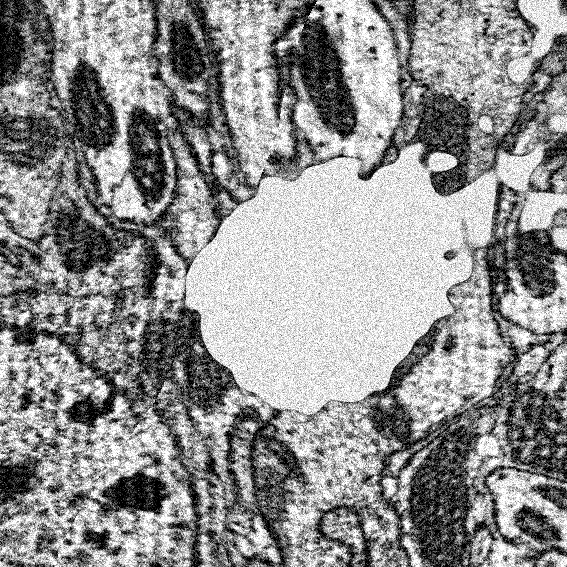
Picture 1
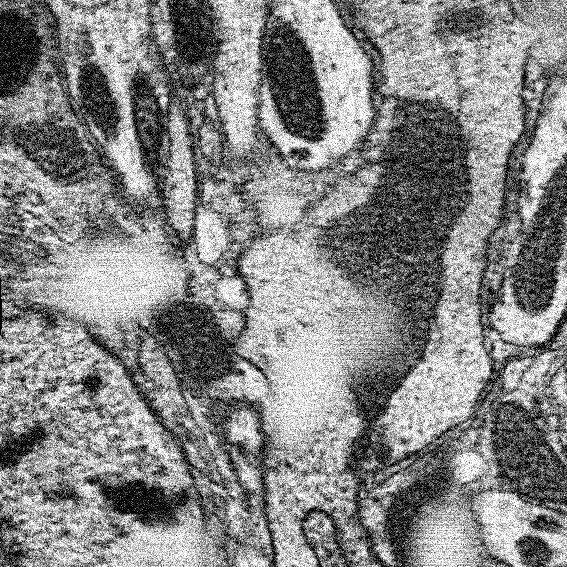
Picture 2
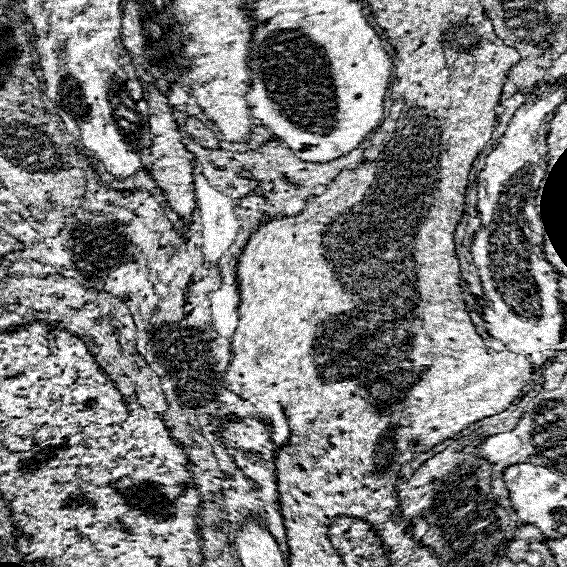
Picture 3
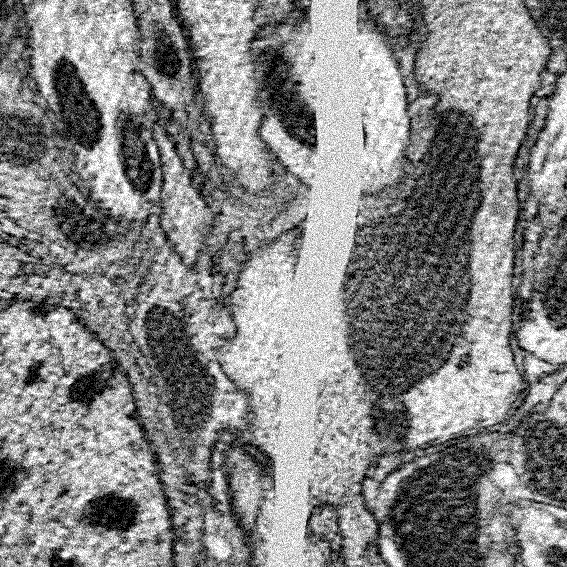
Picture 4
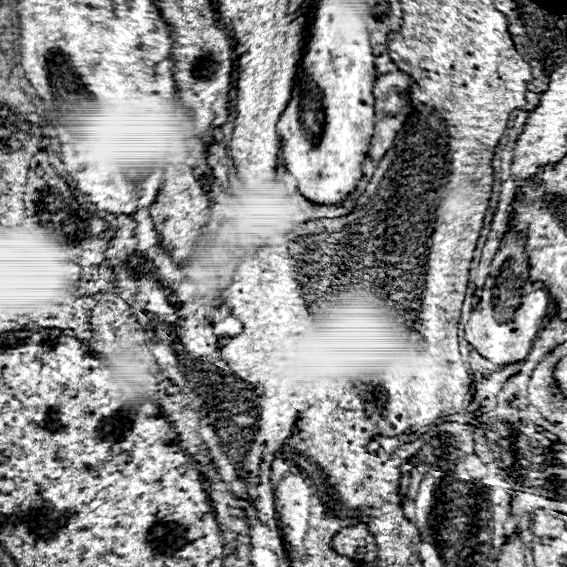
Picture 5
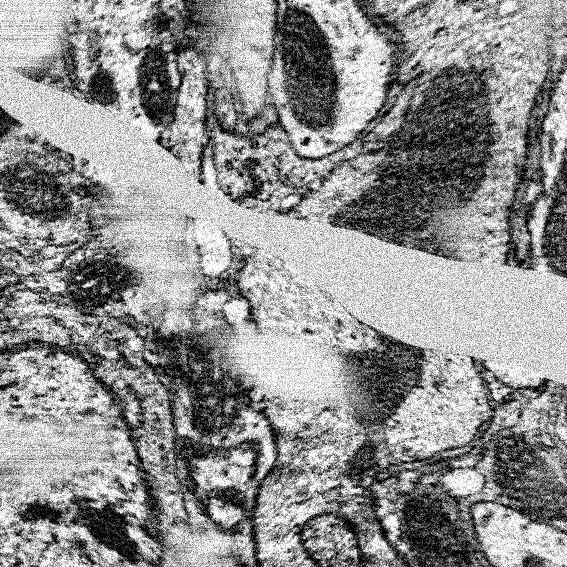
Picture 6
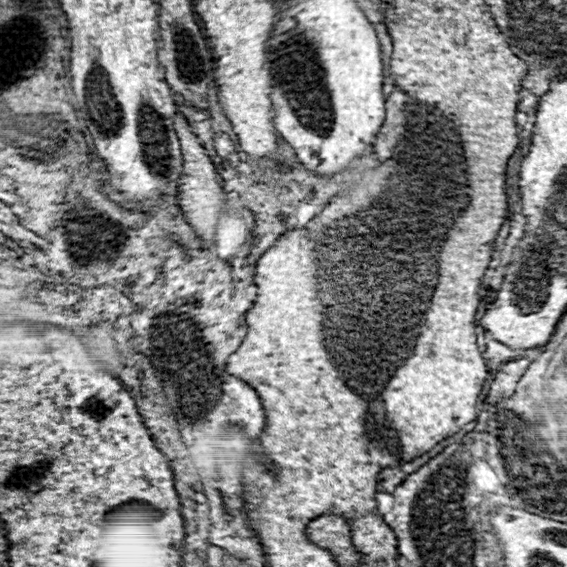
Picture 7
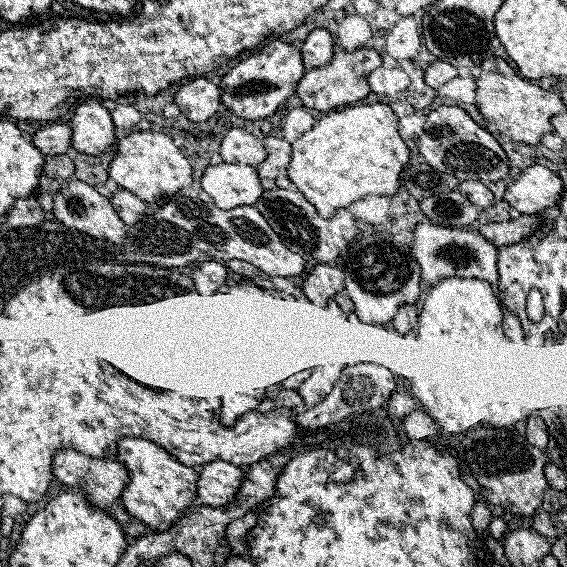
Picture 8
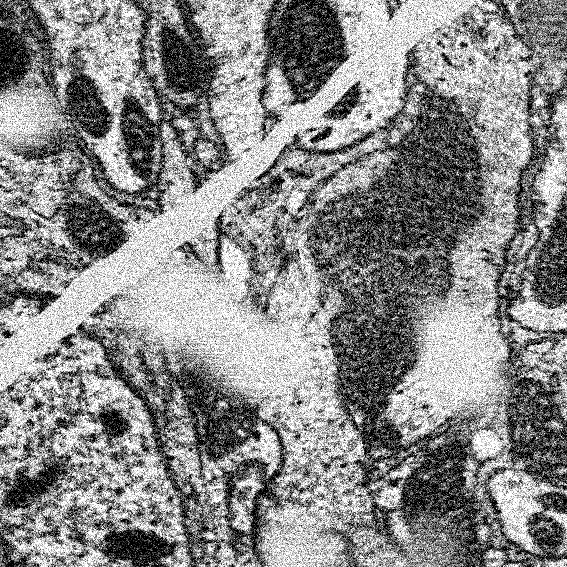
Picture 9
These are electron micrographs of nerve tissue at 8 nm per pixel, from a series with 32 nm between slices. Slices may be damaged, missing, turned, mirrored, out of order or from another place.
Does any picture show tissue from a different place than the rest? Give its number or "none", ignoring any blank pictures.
8

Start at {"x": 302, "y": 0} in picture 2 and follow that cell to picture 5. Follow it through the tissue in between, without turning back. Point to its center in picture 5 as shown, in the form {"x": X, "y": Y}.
{"x": 326, "y": 123}

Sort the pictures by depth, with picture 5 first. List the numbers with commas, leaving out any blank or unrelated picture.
5, 4, 1, 7, 9, 2, 3, 6

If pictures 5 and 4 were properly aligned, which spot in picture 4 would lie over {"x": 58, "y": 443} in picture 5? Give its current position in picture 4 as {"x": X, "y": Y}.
{"x": 33, "y": 397}

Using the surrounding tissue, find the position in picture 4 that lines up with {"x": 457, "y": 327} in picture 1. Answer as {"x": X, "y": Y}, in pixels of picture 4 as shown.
{"x": 473, "y": 348}

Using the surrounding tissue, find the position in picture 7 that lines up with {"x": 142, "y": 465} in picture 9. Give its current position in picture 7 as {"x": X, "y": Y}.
{"x": 128, "y": 440}

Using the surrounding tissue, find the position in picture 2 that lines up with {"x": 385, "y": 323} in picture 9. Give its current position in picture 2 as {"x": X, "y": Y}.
{"x": 394, "y": 321}

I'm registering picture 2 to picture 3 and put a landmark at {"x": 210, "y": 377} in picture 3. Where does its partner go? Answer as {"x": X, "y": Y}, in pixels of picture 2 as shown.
{"x": 222, "y": 342}

